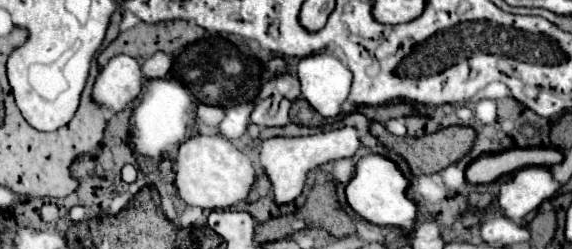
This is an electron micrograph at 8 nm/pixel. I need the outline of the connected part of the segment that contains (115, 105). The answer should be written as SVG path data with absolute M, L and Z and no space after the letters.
M115 55L99 73L91 99L113 113L123 111L141 91L143 75L141 65L129 55Z

